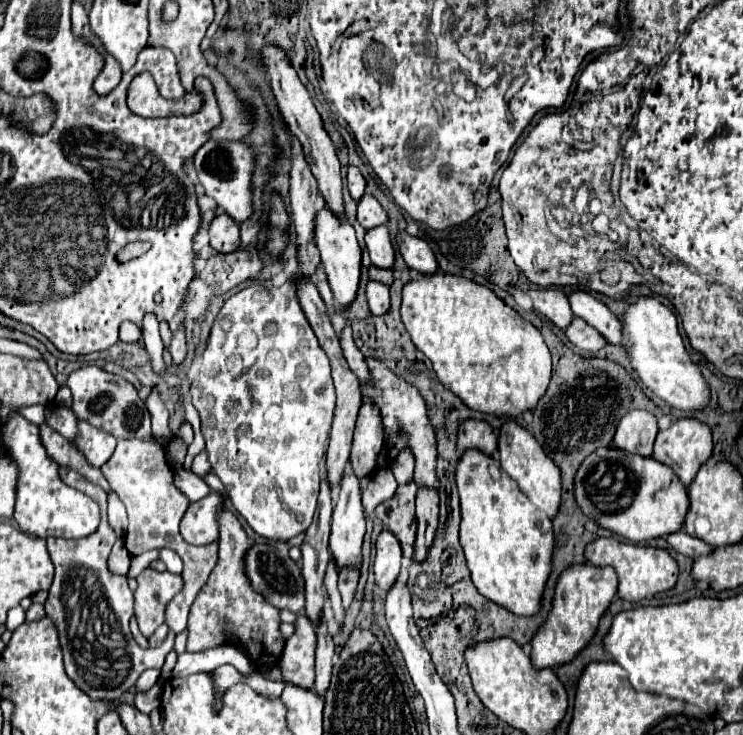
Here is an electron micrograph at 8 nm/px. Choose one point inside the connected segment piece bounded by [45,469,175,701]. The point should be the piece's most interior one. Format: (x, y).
(90, 605)

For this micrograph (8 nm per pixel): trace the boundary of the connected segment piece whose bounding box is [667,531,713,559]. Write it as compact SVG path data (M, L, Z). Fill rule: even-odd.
M675 531L675 533L667 535L667 543L669 543L669 547L673 547L677 553L681 553L681 555L685 555L685 557L691 557L691 559L701 557L701 555L705 555L707 551L713 551L711 545L707 545L705 541L701 541L701 539L697 539L697 537L687 535L685 531Z

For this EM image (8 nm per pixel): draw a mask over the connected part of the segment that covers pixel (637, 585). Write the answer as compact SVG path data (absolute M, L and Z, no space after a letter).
M599 537L585 547L585 561L597 567L605 567L605 565L613 567L619 577L617 595L629 603L635 603L645 599L647 595L671 589L677 581L677 571L679 571L675 559L663 549L639 547L639 545L631 545L631 543L623 543L623 541L607 539L607 537Z

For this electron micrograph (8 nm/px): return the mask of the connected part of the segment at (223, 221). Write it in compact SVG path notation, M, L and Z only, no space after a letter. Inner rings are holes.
M225 213L215 215L215 219L209 223L209 237L215 251L231 251L235 245L239 245L239 225Z

